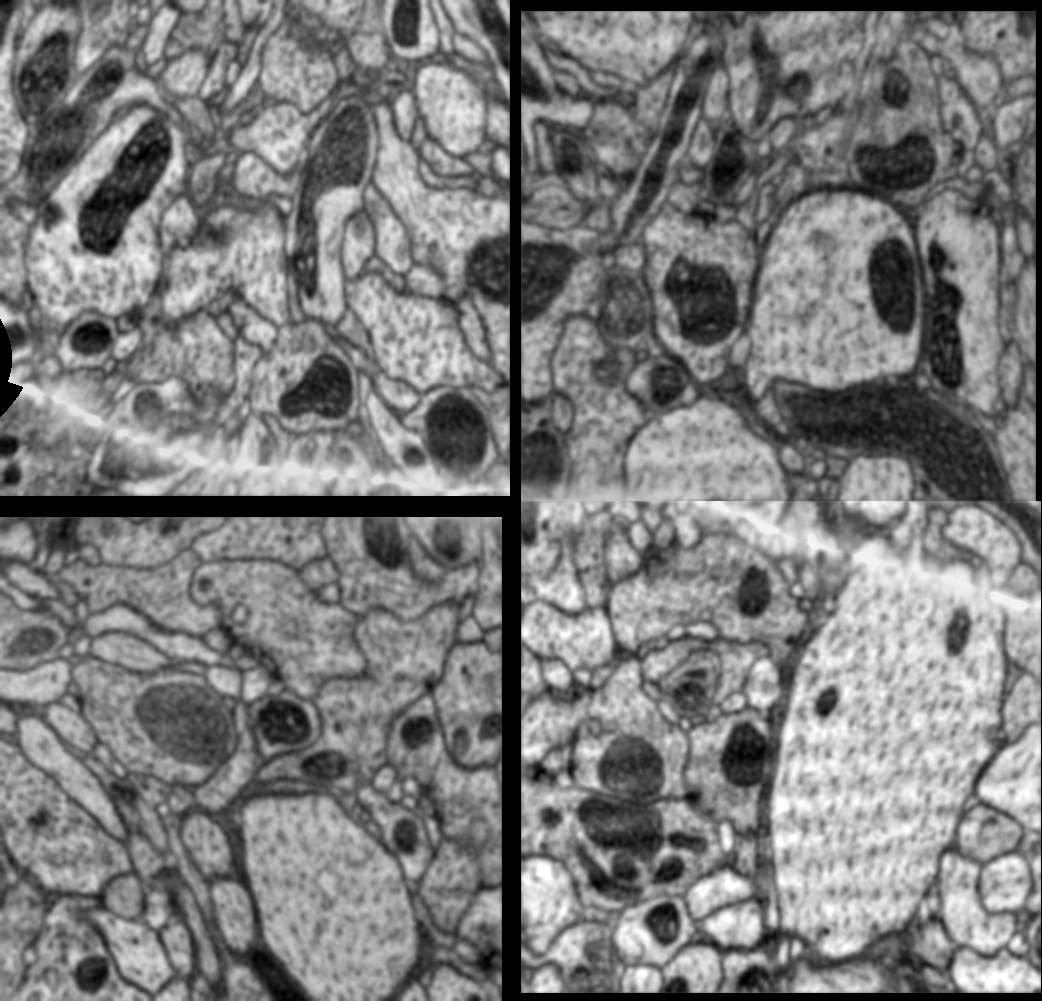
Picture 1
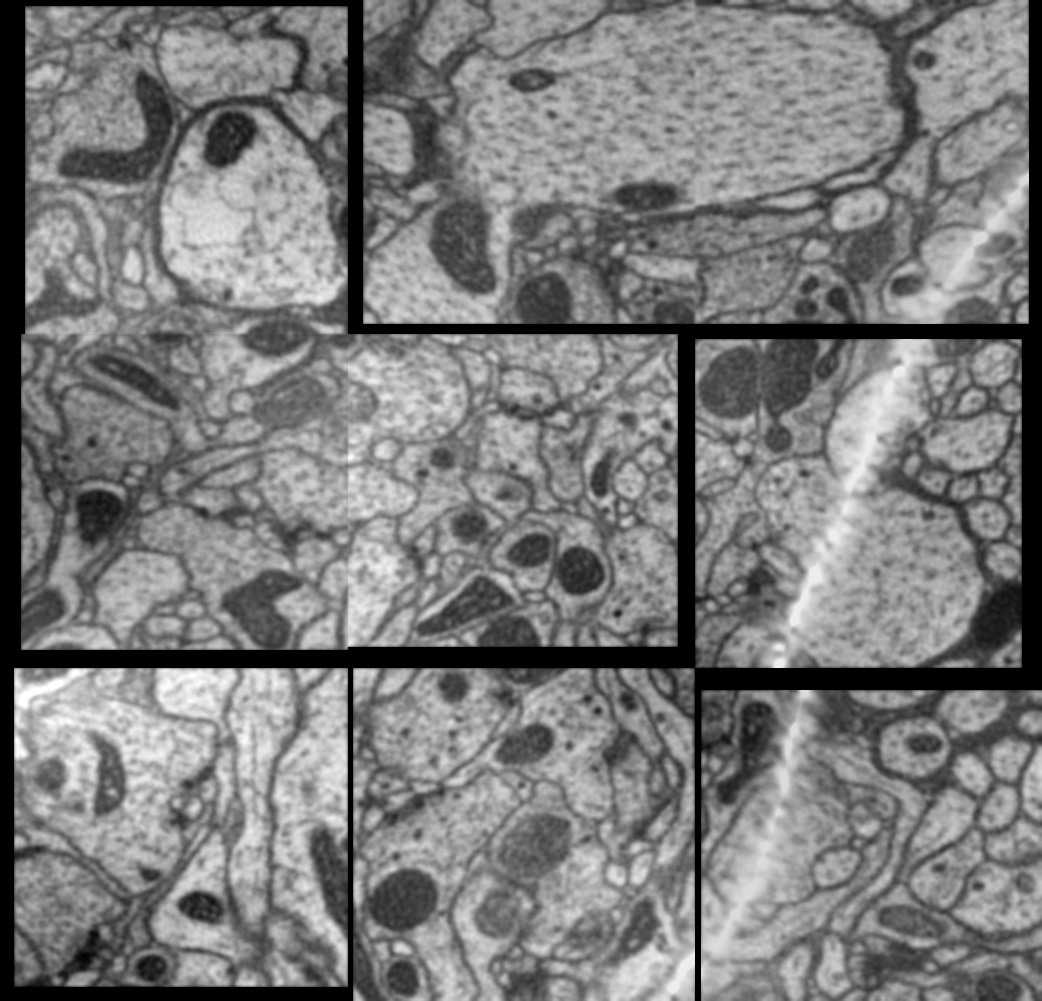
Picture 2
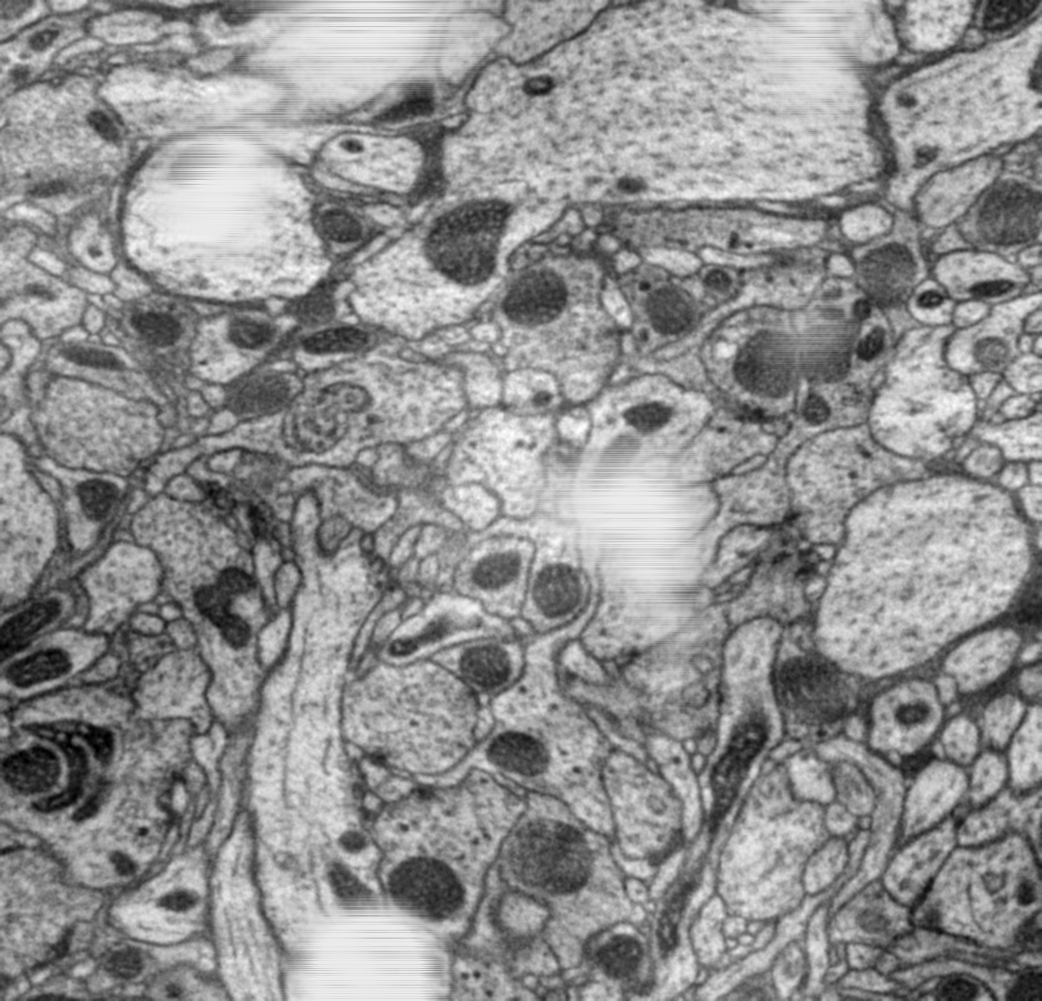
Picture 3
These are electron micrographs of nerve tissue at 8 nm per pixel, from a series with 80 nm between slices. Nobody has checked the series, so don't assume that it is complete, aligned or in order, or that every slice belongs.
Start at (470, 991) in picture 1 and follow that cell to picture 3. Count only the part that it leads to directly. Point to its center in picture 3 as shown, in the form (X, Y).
(1035, 439)

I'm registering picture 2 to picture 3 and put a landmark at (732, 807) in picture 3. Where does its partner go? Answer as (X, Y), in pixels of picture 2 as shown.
(732, 817)

